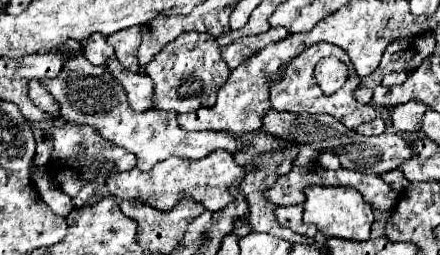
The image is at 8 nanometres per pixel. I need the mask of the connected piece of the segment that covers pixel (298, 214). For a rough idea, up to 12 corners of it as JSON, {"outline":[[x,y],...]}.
{"outline":[[278,207],[274,211],[282,227],[314,239],[318,227],[302,221],[304,207]]}

